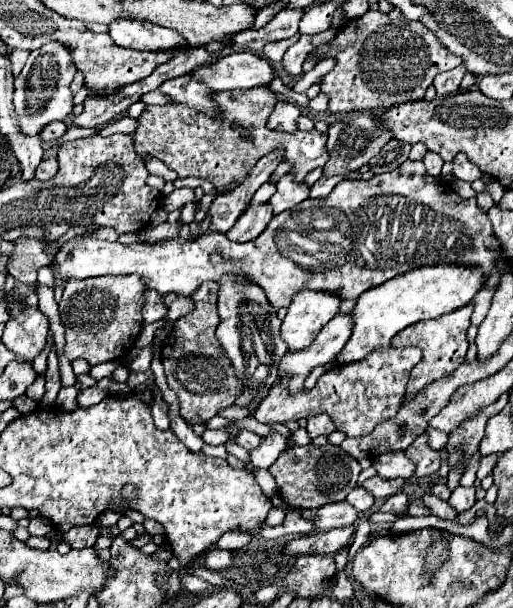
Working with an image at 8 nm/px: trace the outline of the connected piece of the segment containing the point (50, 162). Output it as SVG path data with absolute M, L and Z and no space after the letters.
M56 157L44 159L44 161L38 165L38 169L36 169L36 179L38 179L38 181L48 181L48 179L52 179L52 177L56 175L56 171L58 171L58 161L56 161Z

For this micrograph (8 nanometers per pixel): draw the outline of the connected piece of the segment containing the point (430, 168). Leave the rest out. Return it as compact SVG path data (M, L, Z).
M426 153L424 165L426 165L426 171L428 171L432 177L438 177L440 171L442 171L444 161L442 161L442 157L438 157L438 155L434 155L434 153Z

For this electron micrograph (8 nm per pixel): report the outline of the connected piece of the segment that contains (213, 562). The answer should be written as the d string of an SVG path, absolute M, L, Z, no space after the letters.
M218 548L208 549L204 553L205 566L211 570L221 572L230 569L233 564L233 556L227 550L220 550Z

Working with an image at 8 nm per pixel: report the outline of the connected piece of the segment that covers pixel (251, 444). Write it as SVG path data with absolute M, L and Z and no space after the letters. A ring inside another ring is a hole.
M242 431L242 433L238 435L238 445L244 447L244 449L248 449L248 451L256 449L260 443L262 443L262 437L258 437L258 435L252 433L252 431Z

